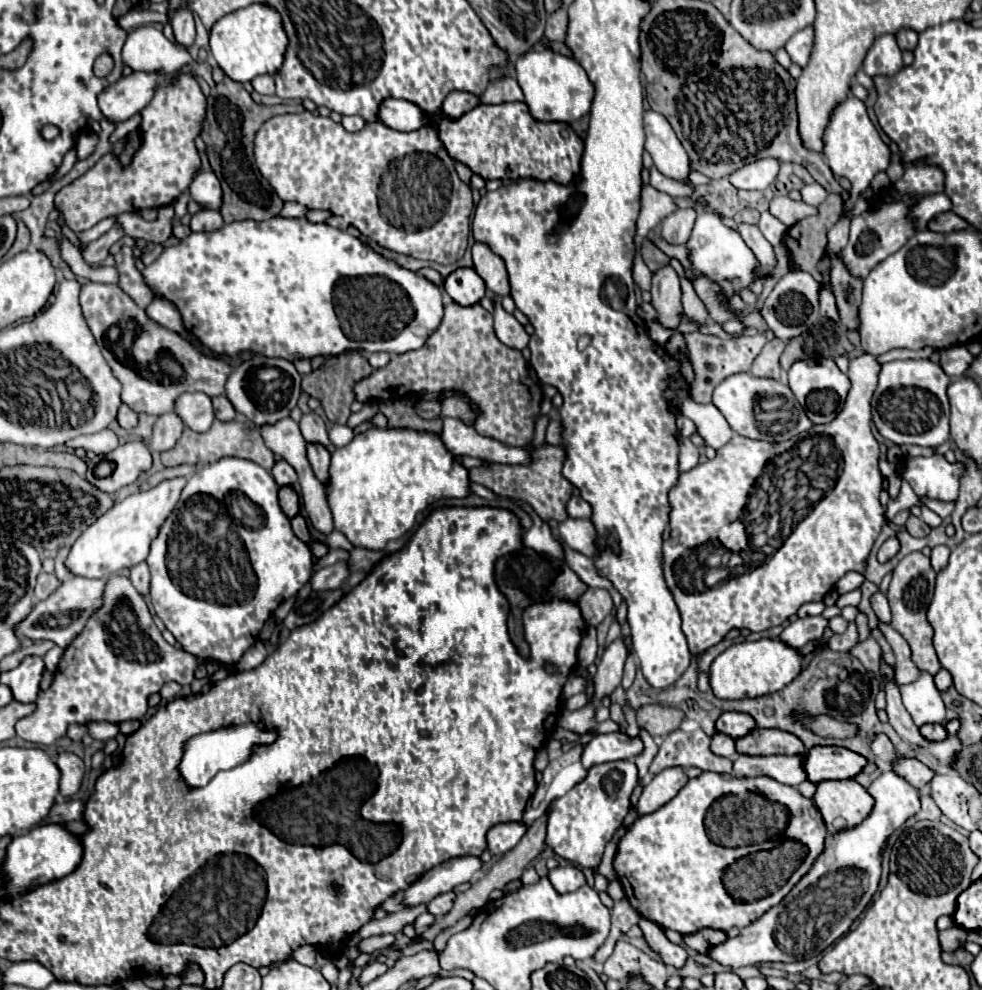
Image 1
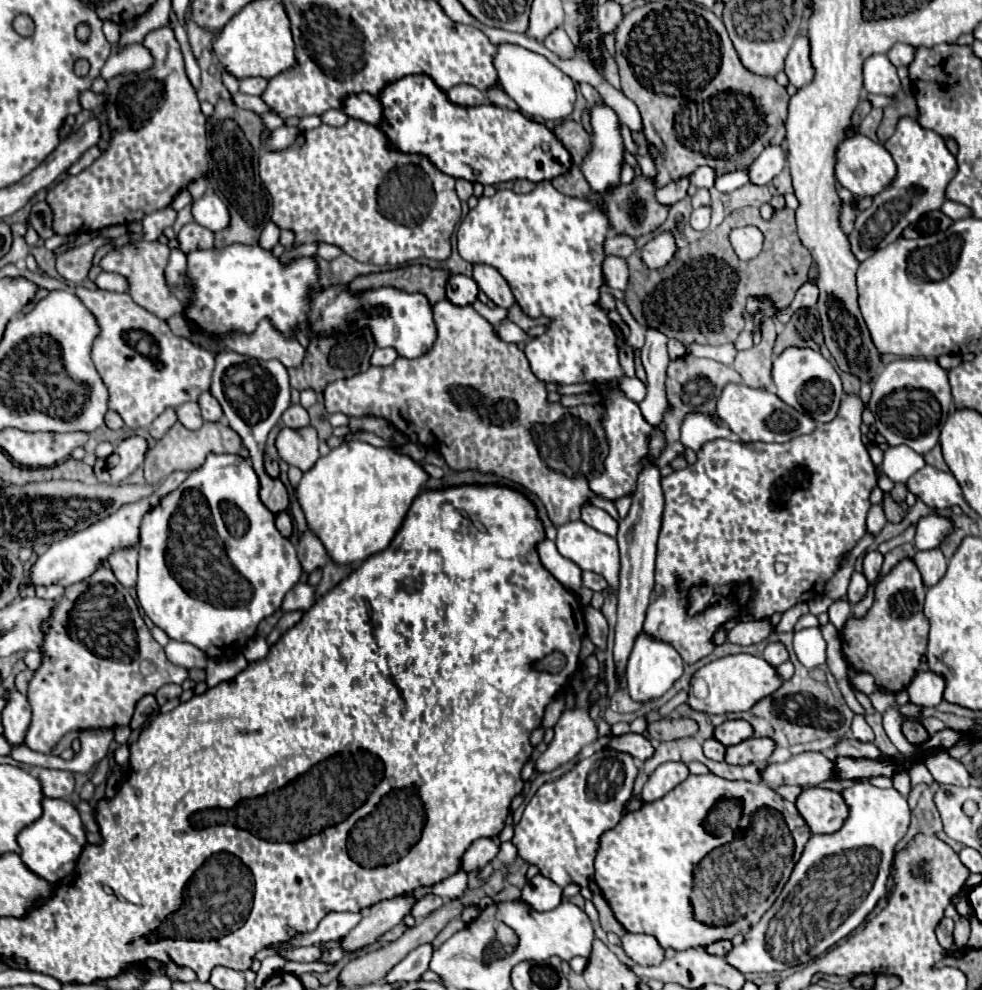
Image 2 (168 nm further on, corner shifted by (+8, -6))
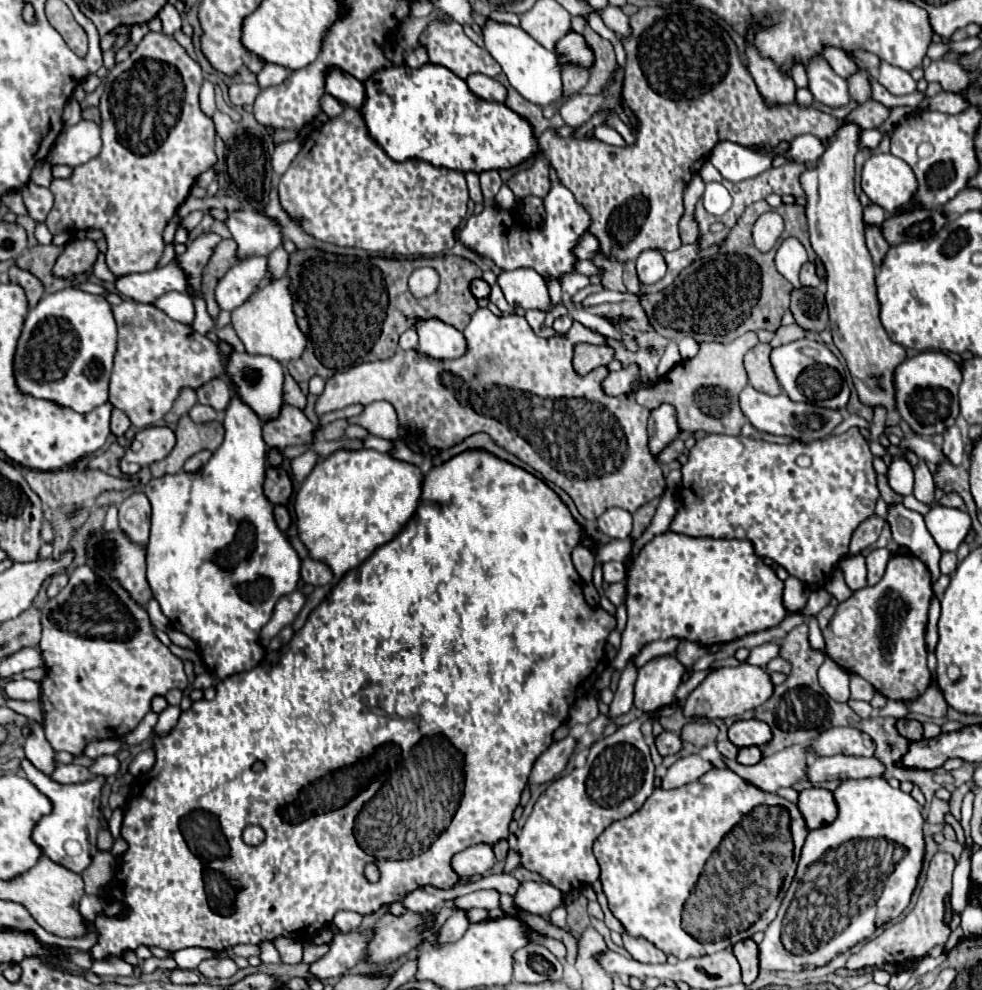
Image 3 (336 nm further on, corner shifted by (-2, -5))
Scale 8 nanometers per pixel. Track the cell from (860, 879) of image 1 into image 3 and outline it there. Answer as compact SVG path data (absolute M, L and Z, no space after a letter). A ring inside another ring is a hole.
M845 779L833 791L837 803L837 819L829 827L809 831L801 849L801 859L793 883L783 899L783 911L767 927L765 939L759 943L759 965L767 971L801 971L815 969L839 953L849 951L859 941L873 935L873 931L887 921L899 917L917 887L925 857L923 815L919 803L901 789L893 789L885 779Z

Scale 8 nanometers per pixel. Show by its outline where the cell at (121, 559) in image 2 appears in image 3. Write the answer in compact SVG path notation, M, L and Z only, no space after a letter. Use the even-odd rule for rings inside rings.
M133 493L119 505L119 527L131 541L147 545L151 529L151 503L145 493Z

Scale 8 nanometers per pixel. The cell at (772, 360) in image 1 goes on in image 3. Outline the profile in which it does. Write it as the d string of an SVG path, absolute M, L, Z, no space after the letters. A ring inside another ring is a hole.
M759 343L757 347L753 347L745 355L745 369L749 375L751 387L755 387L757 391L767 393L767 395L779 395L781 385L779 385L775 371L771 367L769 353L771 353L771 345L767 345L767 343Z

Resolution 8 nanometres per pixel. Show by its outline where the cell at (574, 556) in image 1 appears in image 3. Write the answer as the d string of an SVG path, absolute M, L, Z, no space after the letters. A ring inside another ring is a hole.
M621 561L603 563L603 579L605 583L617 583L625 579L625 565Z

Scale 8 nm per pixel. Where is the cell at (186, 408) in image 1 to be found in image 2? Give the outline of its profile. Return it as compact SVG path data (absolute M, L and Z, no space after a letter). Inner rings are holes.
M197 402L181 404L177 408L177 418L189 430L199 430L201 424L203 424L203 416L201 416L201 410L199 410L199 404Z

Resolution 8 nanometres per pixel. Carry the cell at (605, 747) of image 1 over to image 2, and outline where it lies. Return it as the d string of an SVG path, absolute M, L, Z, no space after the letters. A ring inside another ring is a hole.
M623 734L623 736L613 736L607 744L607 748L617 750L617 752L627 752L633 758L639 758L645 762L647 758L653 756L653 746L645 736L639 734Z

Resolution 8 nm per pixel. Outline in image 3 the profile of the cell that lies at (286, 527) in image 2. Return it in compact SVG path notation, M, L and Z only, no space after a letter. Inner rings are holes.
M275 505L273 515L275 515L275 521L277 521L277 525L279 525L281 531L285 531L285 529L291 525L291 517L289 517L287 507L283 507L283 505Z

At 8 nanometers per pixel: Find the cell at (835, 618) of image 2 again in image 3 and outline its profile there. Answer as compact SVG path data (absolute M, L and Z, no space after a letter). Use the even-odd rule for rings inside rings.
M835 569L833 575L829 575L829 579L825 581L825 589L827 589L839 603L845 601L845 599L849 599L849 595L851 595L847 583L843 581L843 573L841 573L839 569Z

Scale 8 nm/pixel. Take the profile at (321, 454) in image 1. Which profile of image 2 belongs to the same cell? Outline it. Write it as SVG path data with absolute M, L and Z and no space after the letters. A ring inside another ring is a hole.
M307 426L301 430L283 428L277 438L279 456L289 466L297 466L301 472L311 470L315 466L315 462L319 460L317 446L319 446L319 440L317 440L317 432L313 426Z

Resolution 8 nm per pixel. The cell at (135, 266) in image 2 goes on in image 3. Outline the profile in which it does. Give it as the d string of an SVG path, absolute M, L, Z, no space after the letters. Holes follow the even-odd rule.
M149 31L141 41L139 45L135 47L135 51L129 55L127 61L115 65L109 75L107 75L107 81L105 81L105 93L101 95L101 103L99 103L99 111L101 111L101 139L103 139L103 149L101 153L91 159L89 163L83 163L83 165L77 165L73 167L73 173L71 177L67 179L53 179L51 181L51 193L55 195L55 205L53 209L49 211L47 219L45 219L45 225L49 227L49 231L53 235L61 233L63 229L67 231L79 231L79 229L101 229L101 233L105 235L107 239L107 257L105 257L105 263L109 267L109 271L113 275L127 275L127 273L137 273L137 271L153 271L157 261L161 259L163 255L163 249L165 249L165 243L163 243L163 229L167 225L167 221L177 213L179 205L187 199L189 191L191 191L191 185L195 183L197 175L201 171L205 171L207 167L215 165L217 163L217 155L215 155L215 127L213 127L213 121L209 117L203 115L203 111L199 109L199 89L201 89L201 83L203 83L203 71L201 67L185 53L185 49L175 41L171 39L169 35L163 35L163 33L155 33L155 31ZM141 59L153 59L153 61L161 61L161 63L141 63ZM133 151L151 151L149 155L135 155Z

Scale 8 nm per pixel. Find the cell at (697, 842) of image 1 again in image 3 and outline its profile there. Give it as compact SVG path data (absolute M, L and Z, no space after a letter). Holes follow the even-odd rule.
M711 769L701 779L671 791L657 787L639 811L617 823L611 823L597 837L593 853L601 867L599 881L603 883L603 893L607 895L611 913L621 921L625 931L633 937L647 939L665 955L675 955L677 959L701 957L721 951L725 947L723 941L699 943L683 931L681 909L693 885L697 883L697 875L701 875L707 859L725 837L725 831L731 831L741 821L741 815L757 807L757 803L777 803L779 807L785 807L789 815L793 815L793 865L784 874L783 885L776 900L761 915L761 919L753 923L753 927L749 927L749 931L733 935L731 945L751 937L757 931L765 931L765 927L776 917L793 880L801 847L807 837L807 827L795 803L789 803L775 793L765 793L753 787L751 783L745 783L745 779L741 779L737 773L729 769Z

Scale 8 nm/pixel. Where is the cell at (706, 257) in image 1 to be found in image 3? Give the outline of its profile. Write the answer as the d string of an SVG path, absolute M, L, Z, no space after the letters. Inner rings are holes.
M707 183L703 203L711 215L721 217L731 207L731 193L721 183Z

